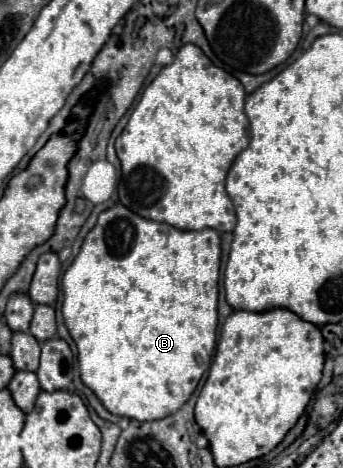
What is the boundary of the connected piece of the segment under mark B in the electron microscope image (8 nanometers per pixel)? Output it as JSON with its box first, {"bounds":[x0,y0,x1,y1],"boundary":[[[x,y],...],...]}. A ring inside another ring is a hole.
{"bounds":[61,204,221,422],"boundary":[[[115,204],[113,208],[99,214],[95,228],[85,236],[77,258],[65,270],[61,286],[63,286],[63,318],[65,318],[67,330],[69,330],[73,342],[77,346],[77,362],[79,362],[81,380],[87,388],[93,390],[93,394],[101,400],[101,404],[111,414],[125,416],[125,418],[139,420],[139,422],[149,422],[149,420],[159,420],[159,418],[171,416],[191,398],[201,376],[209,370],[211,356],[213,356],[213,350],[215,350],[217,320],[219,320],[219,316],[217,316],[219,258],[221,258],[221,240],[219,240],[219,234],[211,228],[205,228],[205,230],[199,230],[199,232],[177,230],[169,224],[159,224],[159,222],[141,218],[135,212],[123,208],[123,204]]]}

